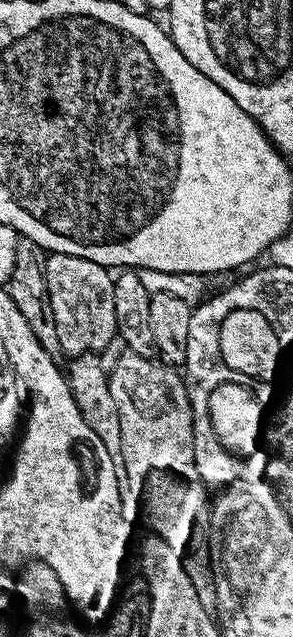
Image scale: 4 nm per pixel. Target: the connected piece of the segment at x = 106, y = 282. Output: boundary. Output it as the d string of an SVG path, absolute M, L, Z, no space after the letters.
M48 253L43 268L62 353L71 358L99 353L117 333L114 275L106 266L67 253Z

